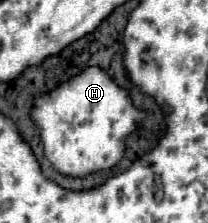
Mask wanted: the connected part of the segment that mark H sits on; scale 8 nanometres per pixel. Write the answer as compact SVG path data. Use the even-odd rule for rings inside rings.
M88 66L54 90L36 94L32 122L40 130L44 156L52 168L70 178L114 168L126 152L126 136L134 132L146 112L134 106L130 92L120 88L100 66Z

